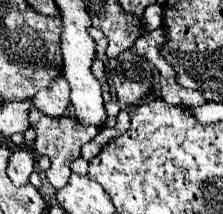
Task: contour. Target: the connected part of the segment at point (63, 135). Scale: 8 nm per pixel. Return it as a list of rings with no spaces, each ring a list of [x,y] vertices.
[[[31,107],[31,127],[35,129],[37,137],[33,143],[35,153],[39,155],[47,155],[51,159],[51,167],[47,169],[47,181],[55,187],[61,189],[65,187],[69,175],[71,175],[71,163],[81,157],[81,147],[91,141],[97,135],[97,128],[95,126],[83,126],[77,122],[73,122],[69,118],[61,119],[47,119],[45,115],[41,115],[37,109]]]

